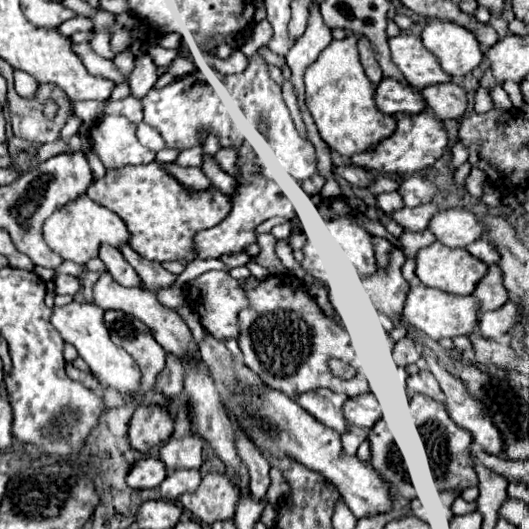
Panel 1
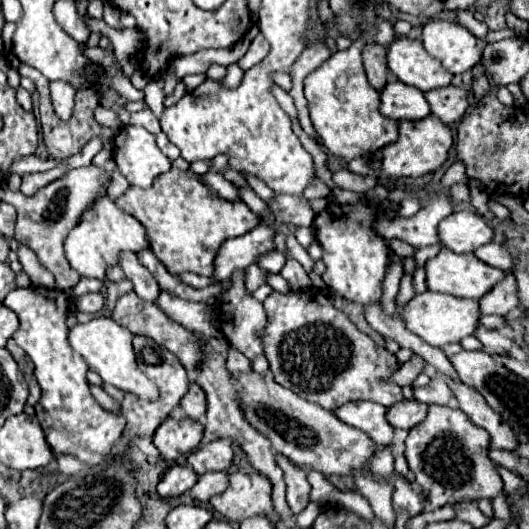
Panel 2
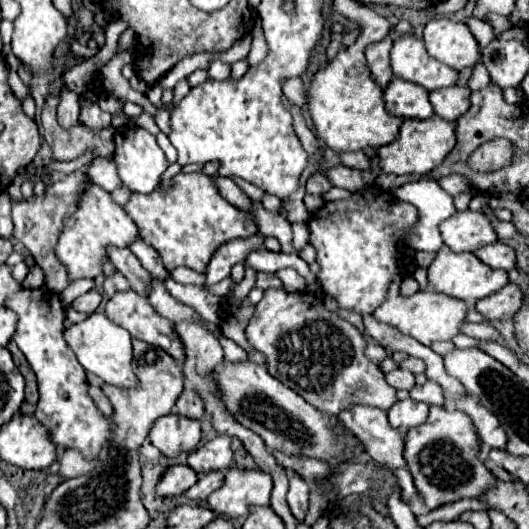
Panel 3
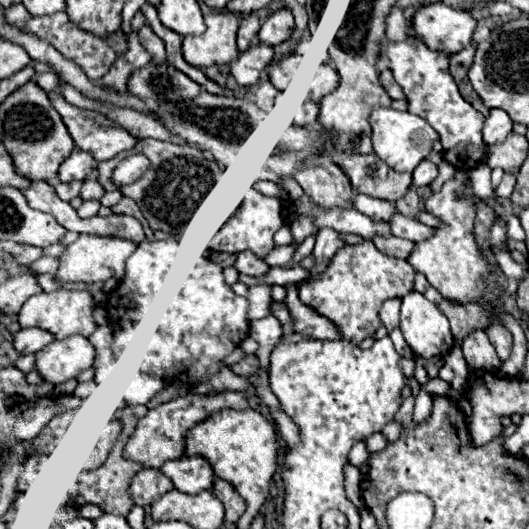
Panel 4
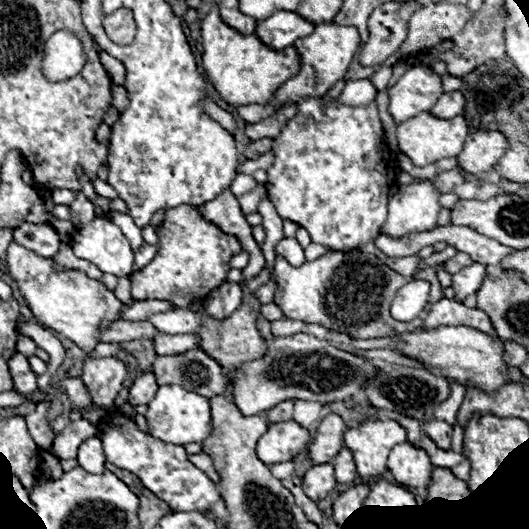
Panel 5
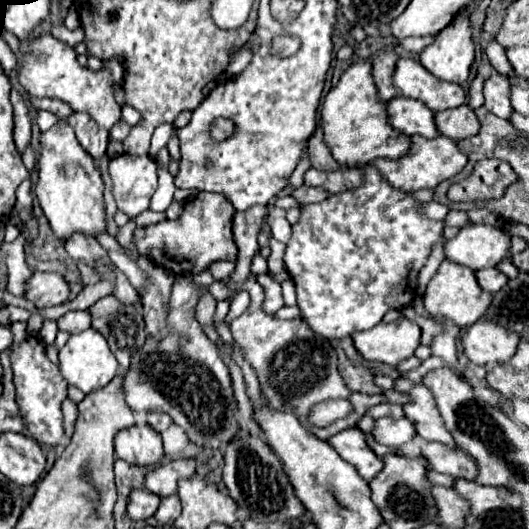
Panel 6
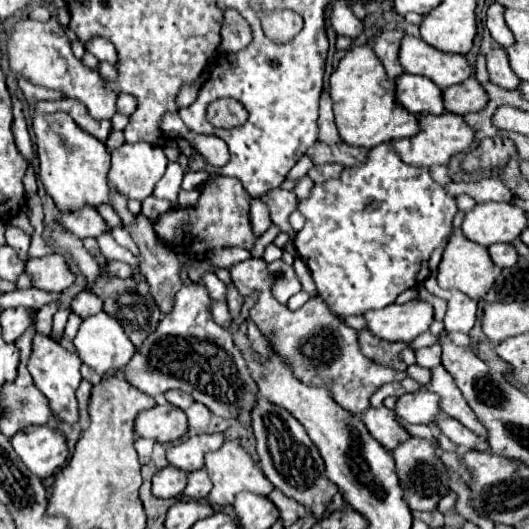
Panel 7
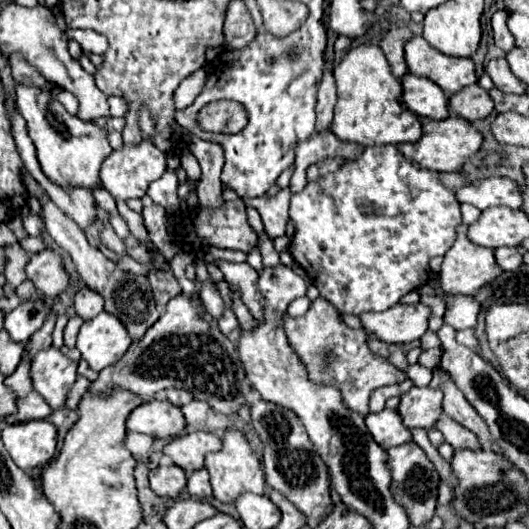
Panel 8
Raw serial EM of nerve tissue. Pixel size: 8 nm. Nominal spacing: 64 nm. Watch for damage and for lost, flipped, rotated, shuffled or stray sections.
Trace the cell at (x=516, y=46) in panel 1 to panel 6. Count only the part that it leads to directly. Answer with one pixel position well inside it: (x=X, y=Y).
(x=497, y=89)

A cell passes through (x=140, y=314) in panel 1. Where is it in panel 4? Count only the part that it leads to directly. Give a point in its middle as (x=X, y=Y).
(x=368, y=174)

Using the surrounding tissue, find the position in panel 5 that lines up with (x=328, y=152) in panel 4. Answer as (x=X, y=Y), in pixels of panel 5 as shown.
(x=250, y=381)

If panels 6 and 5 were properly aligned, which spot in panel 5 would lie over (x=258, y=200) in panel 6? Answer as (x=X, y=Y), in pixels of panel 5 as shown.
(x=219, y=182)

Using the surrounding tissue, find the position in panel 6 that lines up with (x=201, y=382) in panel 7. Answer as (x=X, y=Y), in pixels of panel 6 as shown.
(x=178, y=399)

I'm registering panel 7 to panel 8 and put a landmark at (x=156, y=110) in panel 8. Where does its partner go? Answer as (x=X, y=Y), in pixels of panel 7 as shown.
(x=157, y=109)

